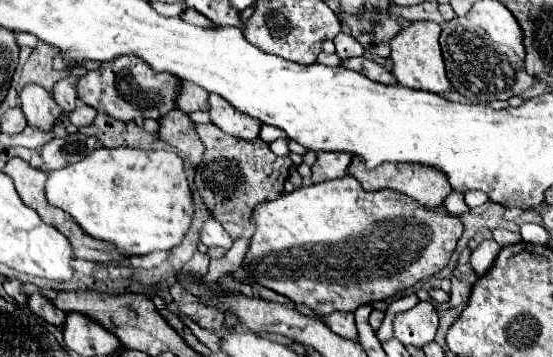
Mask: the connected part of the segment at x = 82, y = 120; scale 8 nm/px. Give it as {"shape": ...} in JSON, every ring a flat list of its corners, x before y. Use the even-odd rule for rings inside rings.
{"shape":[[78,104,78,108,76,108,68,118,70,118,70,122,72,122,74,126,84,128,84,126,90,126,90,124,94,122,96,110,90,108,90,106,86,106,86,104]]}

